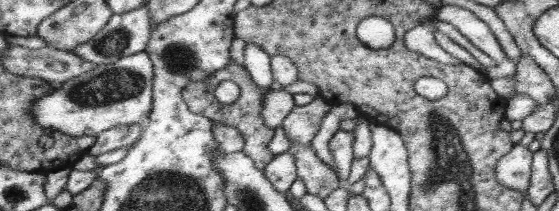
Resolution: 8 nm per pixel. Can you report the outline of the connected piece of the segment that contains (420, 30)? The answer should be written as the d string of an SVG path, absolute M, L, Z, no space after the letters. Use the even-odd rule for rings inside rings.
M430 21L428 26L416 24L414 29L410 29L406 33L404 37L405 46L410 51L416 51L438 63L445 63L446 66L461 66L462 60L452 57L450 52L442 49L442 46L436 41L434 31L438 31L438 28L434 26L434 21Z

